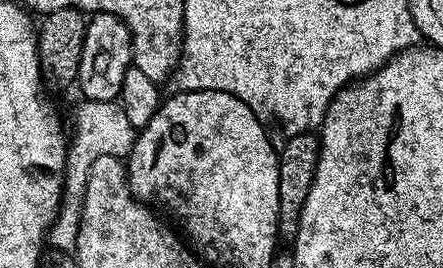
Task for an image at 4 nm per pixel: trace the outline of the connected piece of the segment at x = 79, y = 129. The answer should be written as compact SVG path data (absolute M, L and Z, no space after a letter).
M118 100L88 101L75 113L75 134L70 134L66 146L65 168L62 171L63 195L59 202L59 210L47 230L46 240L59 251L74 250L79 230L79 216L83 210L83 196L87 186L89 167L93 167L93 159L101 159L101 155L113 155L123 159L130 153L137 131L129 123L129 115L125 115L123 106Z

